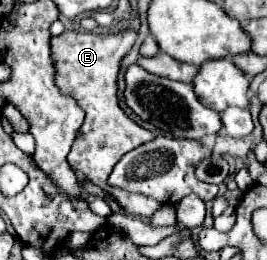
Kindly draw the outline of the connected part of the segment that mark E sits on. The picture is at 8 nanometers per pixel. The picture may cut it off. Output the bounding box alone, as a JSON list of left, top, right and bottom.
[50,31,162,219]

